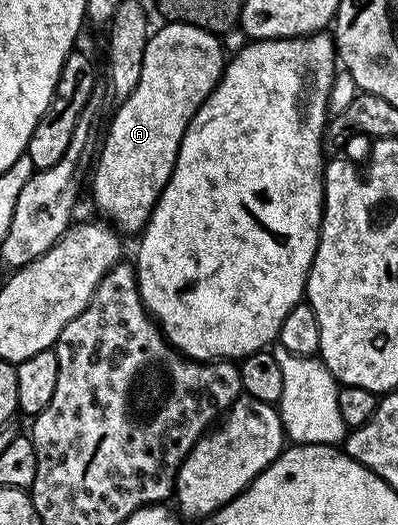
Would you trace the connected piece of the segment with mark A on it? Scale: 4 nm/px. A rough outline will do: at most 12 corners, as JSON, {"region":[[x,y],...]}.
{"region":[[164,23],[103,134],[97,207],[139,234],[226,64]]}

